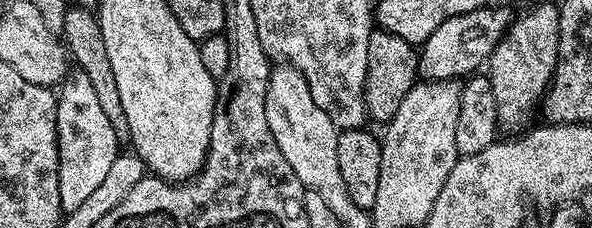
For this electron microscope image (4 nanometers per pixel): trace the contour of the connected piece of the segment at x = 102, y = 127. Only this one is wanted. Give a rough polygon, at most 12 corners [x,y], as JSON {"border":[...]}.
{"border":[[89,76],[57,90],[57,192],[77,208],[121,139]]}

